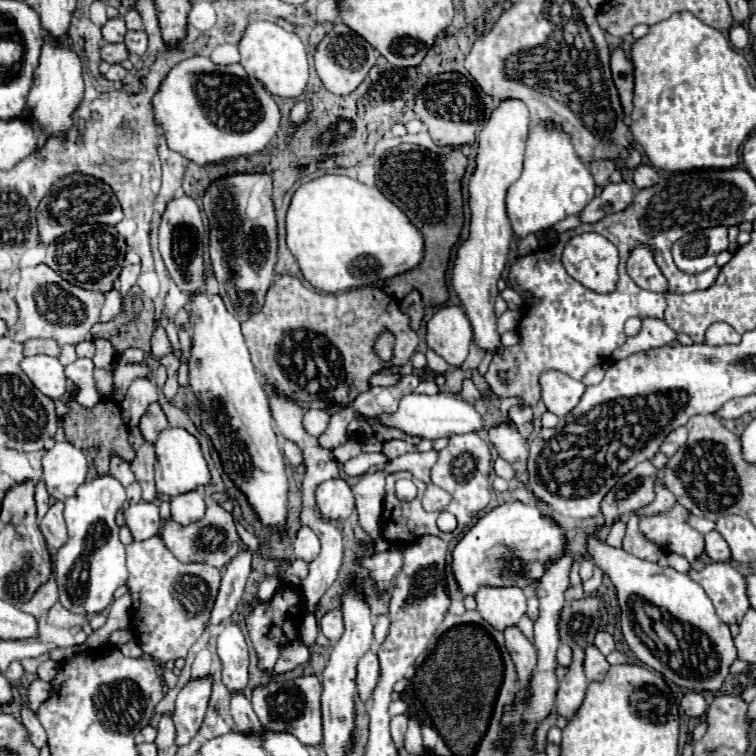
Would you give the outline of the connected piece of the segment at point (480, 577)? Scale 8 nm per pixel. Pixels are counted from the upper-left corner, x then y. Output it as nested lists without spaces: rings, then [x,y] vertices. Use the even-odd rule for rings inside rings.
[[[506,502],[484,514],[456,544],[452,552],[452,572],[464,594],[474,594],[480,586],[524,588],[544,574],[544,564],[556,560],[566,550],[566,530],[556,520],[546,520],[538,506],[528,502]]]

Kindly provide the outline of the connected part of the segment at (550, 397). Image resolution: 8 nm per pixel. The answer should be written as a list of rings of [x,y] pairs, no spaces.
[[[548,370],[540,374],[540,388],[546,408],[562,418],[578,404],[586,386],[580,380],[572,380],[564,372]]]

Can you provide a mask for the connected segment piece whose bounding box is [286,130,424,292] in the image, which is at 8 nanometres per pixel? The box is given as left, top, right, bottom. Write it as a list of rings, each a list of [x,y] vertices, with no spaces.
[[[386,130],[382,138],[376,142],[374,152],[355,166],[357,168],[355,179],[338,174],[324,174],[320,178],[302,184],[292,196],[286,214],[286,230],[288,230],[286,242],[290,252],[298,260],[304,280],[308,280],[320,292],[342,292],[362,286],[382,288],[384,280],[412,270],[422,260],[422,250],[424,250],[422,234],[410,224],[406,214],[394,202],[382,196],[382,192],[376,186],[376,162],[391,150],[391,143],[390,130]]]

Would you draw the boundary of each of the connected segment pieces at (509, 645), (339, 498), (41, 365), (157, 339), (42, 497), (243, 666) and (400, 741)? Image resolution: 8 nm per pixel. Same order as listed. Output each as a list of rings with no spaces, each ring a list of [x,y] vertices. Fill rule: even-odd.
[[[512,626],[512,628],[506,628],[504,630],[504,636],[506,636],[506,650],[510,652],[514,664],[516,664],[516,672],[518,672],[518,678],[520,678],[520,692],[518,692],[518,698],[524,696],[524,690],[528,688],[528,682],[530,682],[530,676],[536,668],[536,648],[534,644],[520,632],[518,626]]]
[[[344,478],[326,480],[316,488],[316,506],[326,520],[344,520],[354,510],[354,494]]]
[[[28,356],[20,362],[22,372],[32,380],[32,384],[52,400],[58,400],[66,394],[66,376],[64,366],[58,358],[52,356]]]
[[[158,324],[156,328],[154,328],[154,332],[152,332],[152,352],[156,354],[156,356],[166,356],[168,352],[172,352],[170,350],[170,342],[168,342],[168,336],[166,336],[166,332],[164,332],[164,328]]]
[[[38,482],[36,484],[36,492],[34,492],[34,498],[36,498],[36,510],[38,510],[38,520],[44,518],[44,514],[48,512],[48,492],[46,492],[46,484],[44,482]]]
[[[228,624],[218,636],[218,656],[222,660],[222,682],[228,690],[244,690],[248,684],[248,646],[242,630]]]
[[[400,714],[400,716],[392,716],[390,720],[390,732],[392,732],[392,740],[396,744],[396,750],[400,754],[400,750],[404,748],[404,732],[406,732],[406,724],[408,724],[408,716]]]

